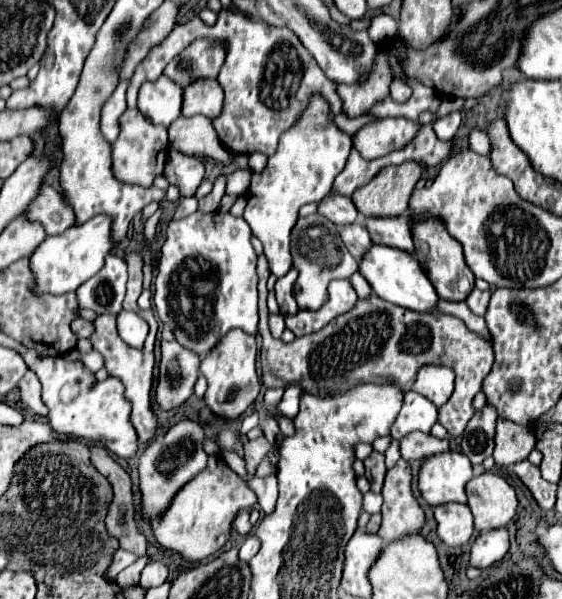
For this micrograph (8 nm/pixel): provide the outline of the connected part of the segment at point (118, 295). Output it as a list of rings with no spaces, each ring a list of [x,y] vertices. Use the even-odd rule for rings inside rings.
[[[116,255],[106,257],[106,265],[78,287],[78,303],[82,309],[102,313],[120,313],[126,293],[126,261]]]

